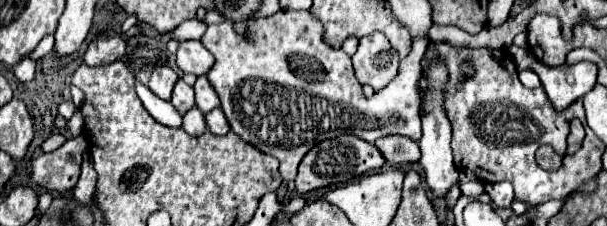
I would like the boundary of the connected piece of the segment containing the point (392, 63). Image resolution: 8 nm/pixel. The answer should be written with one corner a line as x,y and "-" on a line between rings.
373,33
359,41
353,67
359,83
367,83
375,91
381,91
397,75
399,55
383,33

